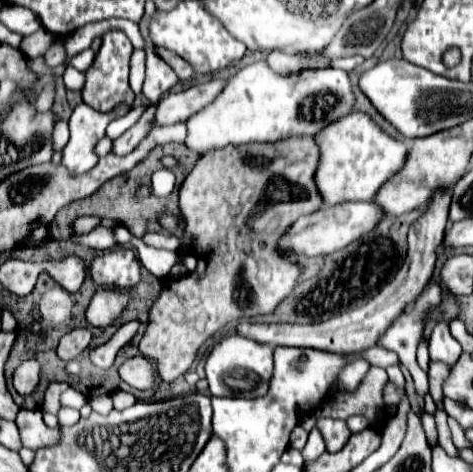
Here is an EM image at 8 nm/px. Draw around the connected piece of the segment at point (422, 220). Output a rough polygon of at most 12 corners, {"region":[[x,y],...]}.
{"region":[[452,192],[408,232],[396,280],[324,324],[248,324],[272,346],[360,352],[420,296],[442,248]]}

